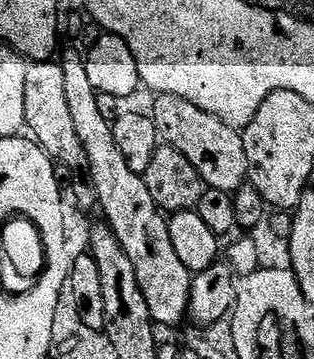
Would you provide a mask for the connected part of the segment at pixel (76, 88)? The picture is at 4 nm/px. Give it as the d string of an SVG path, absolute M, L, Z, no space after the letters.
M67 51L61 56L65 73L65 98L69 100L69 114L73 116L73 126L77 129L77 137L81 137L81 145L85 145L85 157L89 157L87 171L91 184L95 187L98 210L103 210L102 218L108 227L113 229L117 241L121 241L121 249L129 256L133 270L137 273L137 285L141 285L141 293L145 293L145 305L149 305L149 313L156 324L164 323L167 327L175 327L182 319L186 320L191 305L192 271L181 265L181 257L173 249L173 241L169 238L167 228L169 219L153 201L149 193L149 185L145 185L142 175L133 173L129 165L125 165L125 156L117 149L117 137L113 137L113 125L100 116L97 106L98 91L93 89L89 81L87 64L82 54Z

